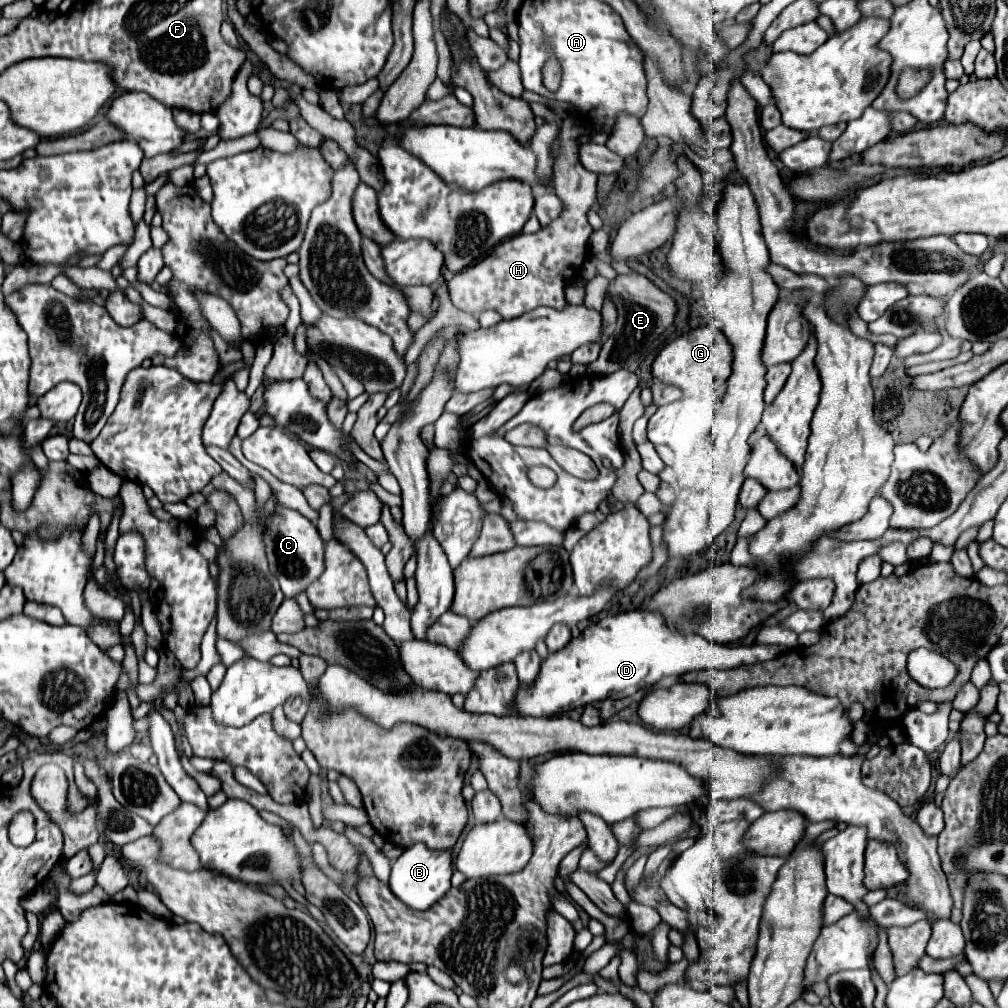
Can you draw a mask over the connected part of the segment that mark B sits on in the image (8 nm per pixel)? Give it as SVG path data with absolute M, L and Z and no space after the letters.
M414 844L408 850L402 852L402 856L392 866L390 876L390 890L400 898L406 906L414 910L428 910L432 908L440 898L446 896L450 890L450 878L452 878L452 856L448 850L428 850L424 844Z

